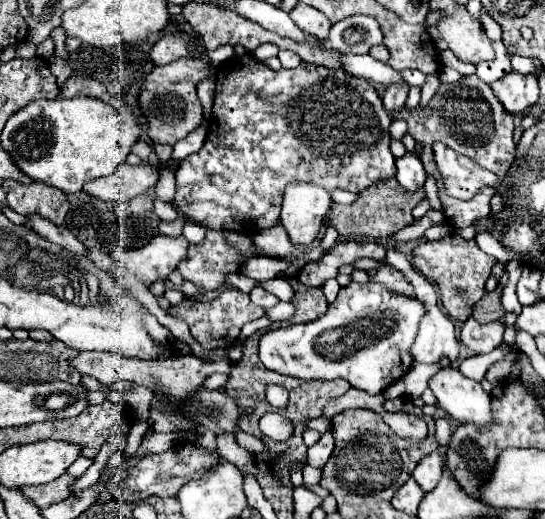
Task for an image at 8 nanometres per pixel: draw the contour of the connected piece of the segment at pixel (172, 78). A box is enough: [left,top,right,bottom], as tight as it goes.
[138,58,208,146]

